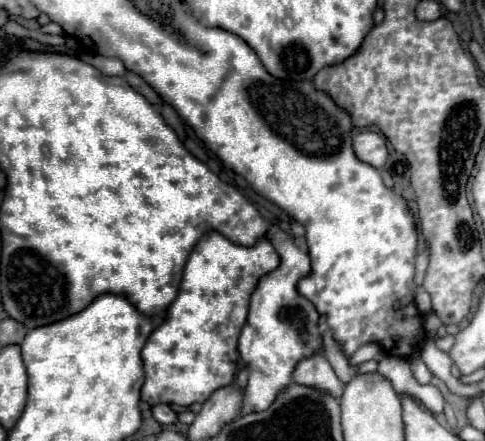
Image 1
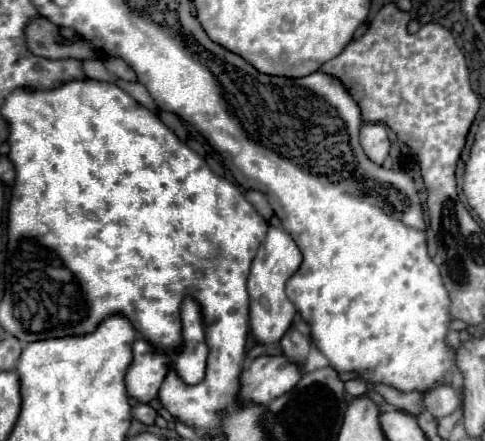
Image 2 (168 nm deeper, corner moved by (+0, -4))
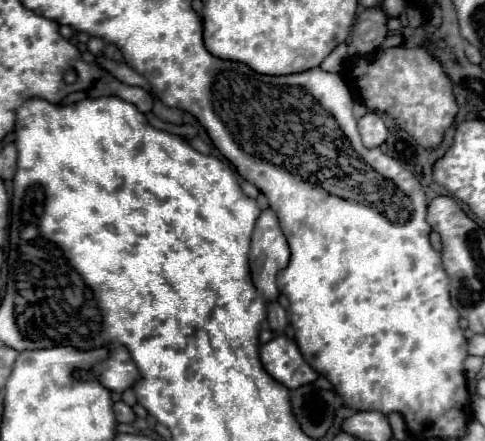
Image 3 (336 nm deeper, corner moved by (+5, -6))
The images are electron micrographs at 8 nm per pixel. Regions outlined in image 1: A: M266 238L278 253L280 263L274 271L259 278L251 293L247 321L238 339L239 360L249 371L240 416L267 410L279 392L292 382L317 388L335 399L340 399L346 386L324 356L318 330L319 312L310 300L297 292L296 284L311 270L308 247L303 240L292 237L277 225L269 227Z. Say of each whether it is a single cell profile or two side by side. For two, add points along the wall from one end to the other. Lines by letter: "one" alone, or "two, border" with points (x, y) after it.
A: two, border (322, 353), (317, 352), (302, 359), (293, 369), (292, 381)

